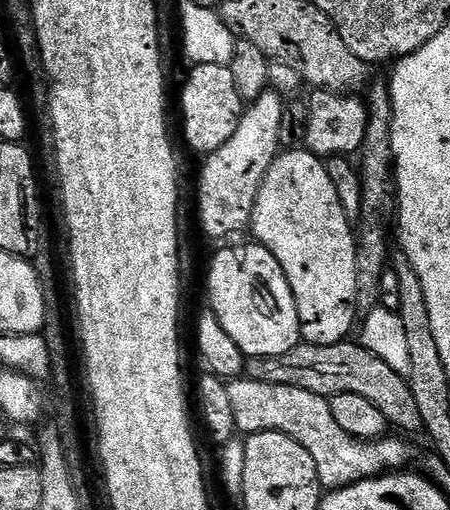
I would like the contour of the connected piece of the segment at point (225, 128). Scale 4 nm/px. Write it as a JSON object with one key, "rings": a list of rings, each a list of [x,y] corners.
{"rings":[[[198,64],[188,69],[189,77],[181,88],[181,116],[185,119],[185,140],[200,154],[219,150],[235,126],[239,126],[243,101],[239,90],[235,90],[235,78],[224,64]]]}

